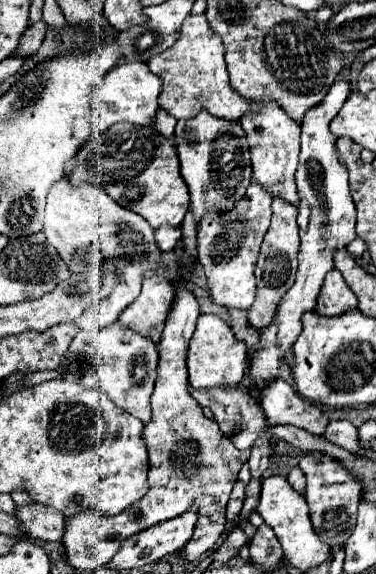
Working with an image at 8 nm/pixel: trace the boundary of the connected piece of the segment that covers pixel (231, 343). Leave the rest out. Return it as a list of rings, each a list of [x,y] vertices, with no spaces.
[[[199,315],[197,329],[189,345],[189,383],[195,389],[207,389],[217,385],[239,385],[245,377],[245,343],[233,337],[231,327],[217,315]]]

